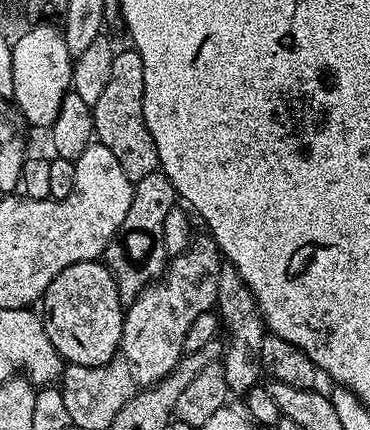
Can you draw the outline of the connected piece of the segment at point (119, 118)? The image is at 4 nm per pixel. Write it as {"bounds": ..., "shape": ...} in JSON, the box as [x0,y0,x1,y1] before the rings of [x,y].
{"bounds":[92,48,160,180],"shape":[[[135,48],[120,50],[114,56],[114,68],[110,68],[110,80],[106,89],[92,108],[92,129],[95,137],[110,152],[114,152],[114,160],[122,164],[122,172],[133,180],[157,173],[160,161],[154,144],[154,136],[150,136],[150,128],[146,128],[144,119],[144,65],[142,56]]]}

